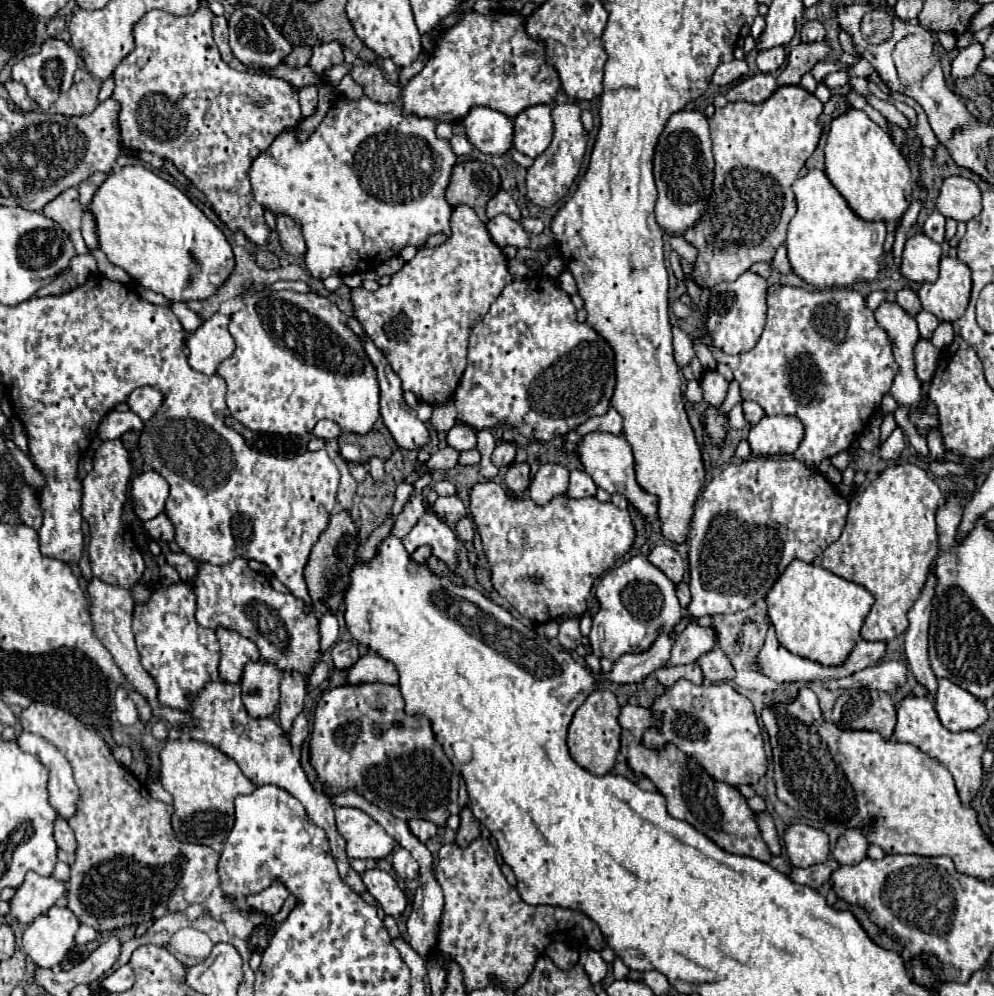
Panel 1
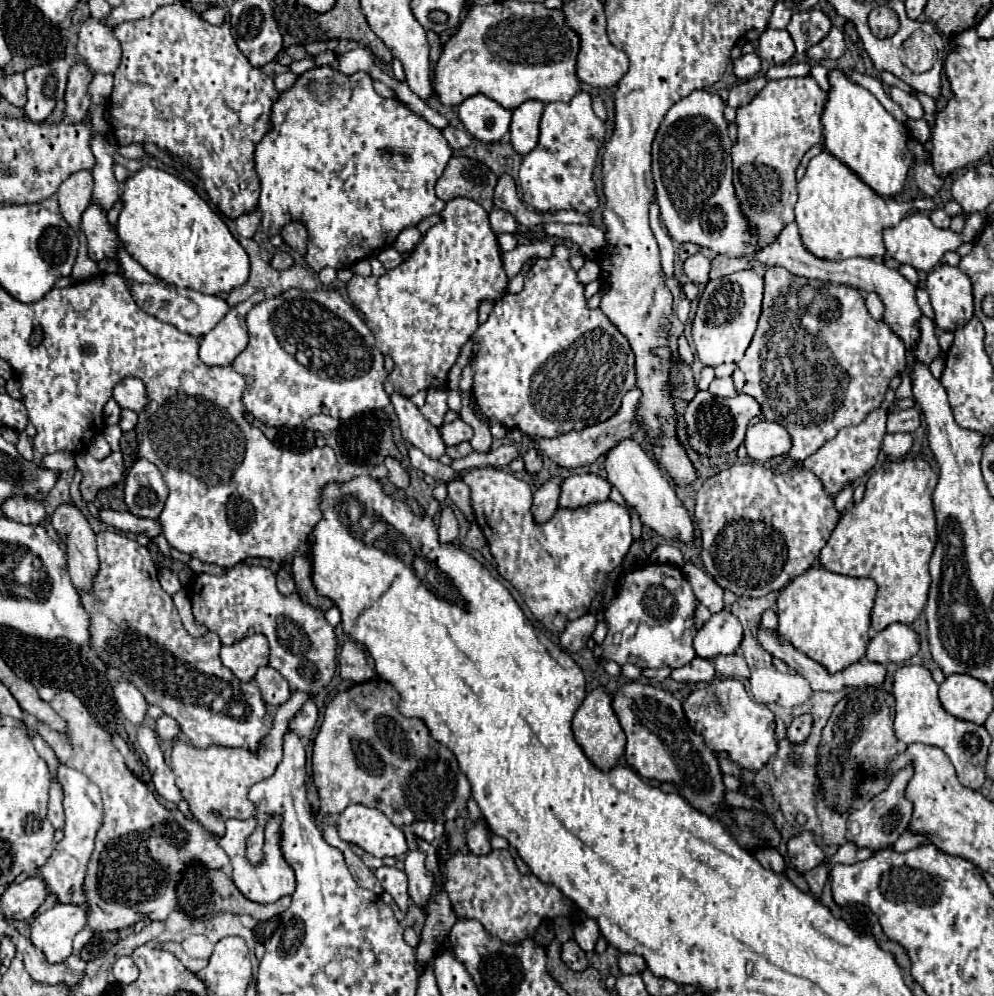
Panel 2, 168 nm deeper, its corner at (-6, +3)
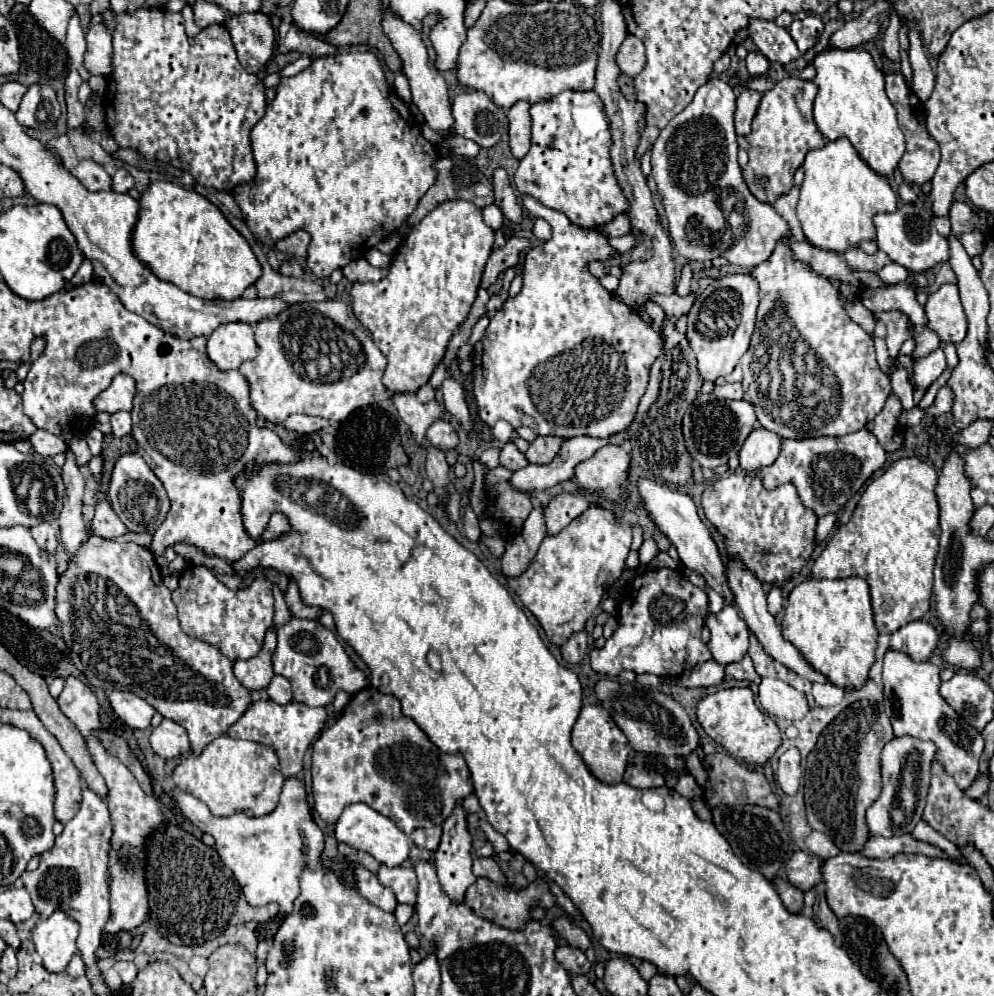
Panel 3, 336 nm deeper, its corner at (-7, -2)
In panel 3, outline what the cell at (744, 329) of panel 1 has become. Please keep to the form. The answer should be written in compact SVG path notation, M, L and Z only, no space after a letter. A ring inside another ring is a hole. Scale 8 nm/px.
M730 274L714 280L696 300L688 312L688 342L698 360L698 372L704 380L728 376L744 352L756 324L758 282L750 274Z

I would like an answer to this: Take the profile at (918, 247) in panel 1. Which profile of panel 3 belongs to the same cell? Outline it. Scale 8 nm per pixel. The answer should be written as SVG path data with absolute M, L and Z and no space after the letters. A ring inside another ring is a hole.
M904 204L894 214L876 214L874 216L874 226L876 226L878 248L884 250L890 260L902 264L910 272L930 270L936 264L942 264L950 258L948 240L934 230L932 216L920 206Z

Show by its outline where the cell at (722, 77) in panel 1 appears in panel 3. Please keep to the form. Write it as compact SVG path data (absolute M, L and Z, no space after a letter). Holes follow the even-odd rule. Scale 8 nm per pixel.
M750 52L750 54L746 56L746 70L748 70L748 74L750 74L752 78L766 74L768 66L770 66L768 58L762 56L760 52Z

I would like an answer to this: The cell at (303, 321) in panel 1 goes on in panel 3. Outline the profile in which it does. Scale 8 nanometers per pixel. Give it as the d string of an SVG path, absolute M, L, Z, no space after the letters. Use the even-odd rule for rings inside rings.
M340 300L300 302L288 306L276 316L268 316L254 326L258 356L240 366L242 376L250 384L252 408L272 424L282 424L292 414L320 416L330 422L346 420L354 410L378 404L392 396L382 384L386 356L374 346L366 328L348 316L348 306Z

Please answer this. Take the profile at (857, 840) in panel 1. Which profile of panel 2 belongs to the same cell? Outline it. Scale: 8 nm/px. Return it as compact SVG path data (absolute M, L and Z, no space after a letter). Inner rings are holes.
M907 765L905 769L899 769L897 773L893 773L887 789L883 789L869 801L861 803L847 819L847 827L855 827L847 831L847 839L857 843L857 847L869 847L869 849L883 849L887 845L893 845L897 837L903 831L907 831L909 821L911 821L913 803L905 797L905 785L909 783L911 777L913 777L913 769L909 769Z

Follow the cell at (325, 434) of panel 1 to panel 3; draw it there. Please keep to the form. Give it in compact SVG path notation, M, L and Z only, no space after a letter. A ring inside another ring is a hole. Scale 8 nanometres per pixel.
M294 414L290 416L284 426L288 430L294 430L294 432L300 432L300 434L312 434L312 432L320 432L322 428L328 426L328 420L324 418L312 418L312 416L306 416L306 414Z

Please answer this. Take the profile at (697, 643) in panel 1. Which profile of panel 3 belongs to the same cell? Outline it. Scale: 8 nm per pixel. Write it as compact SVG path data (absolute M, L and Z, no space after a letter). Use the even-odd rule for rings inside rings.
M724 606L718 614L710 614L706 622L710 630L708 650L718 664L730 664L744 658L748 650L748 626L734 606Z

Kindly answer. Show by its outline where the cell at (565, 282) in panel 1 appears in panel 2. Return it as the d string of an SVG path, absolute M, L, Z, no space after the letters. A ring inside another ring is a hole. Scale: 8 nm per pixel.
M587 259L585 265L583 265L583 269L577 275L579 275L579 281L587 285L587 283L591 283L591 281L595 281L595 279L601 277L601 267L597 265L597 261Z

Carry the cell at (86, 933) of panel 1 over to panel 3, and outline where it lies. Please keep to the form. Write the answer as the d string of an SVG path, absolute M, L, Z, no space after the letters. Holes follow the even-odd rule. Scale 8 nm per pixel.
M76 952L76 954L74 954L74 958L72 958L72 962L68 964L68 974L70 974L72 978L78 978L78 976L82 976L82 972L84 972L84 970L86 970L84 960L82 960L80 952Z

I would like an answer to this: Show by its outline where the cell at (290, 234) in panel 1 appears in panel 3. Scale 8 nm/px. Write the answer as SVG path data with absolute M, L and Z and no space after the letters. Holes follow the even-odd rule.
M304 230L292 232L290 236L286 236L286 238L282 238L282 240L276 242L276 248L278 248L280 252L292 254L292 256L296 256L296 258L306 258L308 246L310 246L310 234L304 232Z

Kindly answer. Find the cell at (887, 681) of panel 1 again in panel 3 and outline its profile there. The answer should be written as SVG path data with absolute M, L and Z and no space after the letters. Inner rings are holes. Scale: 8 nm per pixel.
M730 560L730 562L728 562L728 586L730 586L730 590L734 592L734 604L740 608L742 618L746 620L748 628L754 632L754 636L758 638L758 642L762 644L764 652L766 652L770 658L778 660L778 662L784 664L788 670L796 672L798 676L802 676L802 678L806 678L806 680L810 680L810 682L820 682L820 684L828 684L828 682L830 682L824 674L820 674L818 670L814 670L790 642L782 640L778 620L776 620L776 616L772 616L772 614L768 612L768 608L766 608L766 594L764 594L762 584L760 584L748 570L744 570L744 568L742 568L742 562L738 562L738 560Z

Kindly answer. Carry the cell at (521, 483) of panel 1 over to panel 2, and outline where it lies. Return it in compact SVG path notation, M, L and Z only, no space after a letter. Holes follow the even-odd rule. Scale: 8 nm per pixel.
M529 449L523 453L523 461L525 461L525 469L529 473L537 473L541 467L543 467L543 459L541 459L541 453L537 449Z

